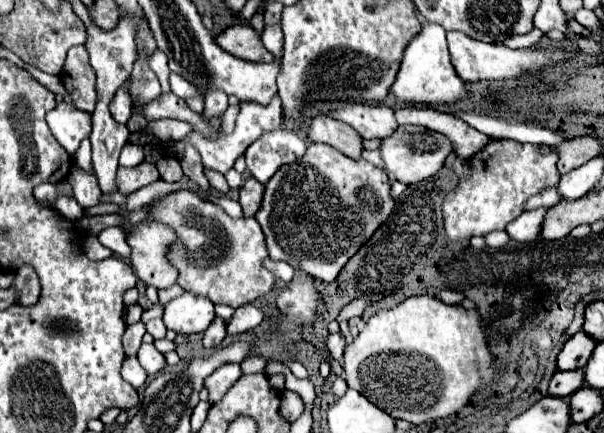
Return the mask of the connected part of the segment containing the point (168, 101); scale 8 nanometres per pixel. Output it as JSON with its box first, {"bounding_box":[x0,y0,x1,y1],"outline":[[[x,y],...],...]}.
{"bounding_box":[142,92,218,136],"outline":[[[172,92],[168,94],[162,94],[160,98],[152,100],[152,102],[146,102],[142,104],[142,110],[144,110],[144,116],[146,120],[160,120],[160,118],[176,118],[176,120],[184,120],[184,122],[192,122],[194,124],[194,130],[202,132],[204,136],[218,136],[218,132],[214,128],[210,128],[200,114],[192,112],[188,108],[188,104],[174,96]]]}

